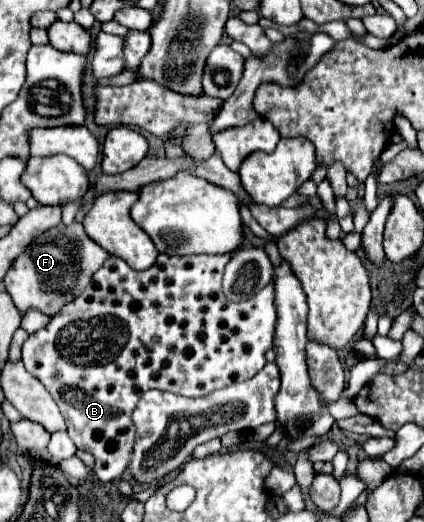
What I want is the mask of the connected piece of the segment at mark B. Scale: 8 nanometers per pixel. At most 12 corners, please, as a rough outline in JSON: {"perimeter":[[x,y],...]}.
{"perimeter":[[230,255],[110,257],[22,347],[70,439],[116,481],[148,389],[266,365],[274,283]]}

